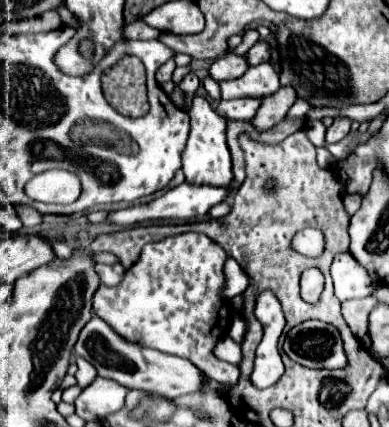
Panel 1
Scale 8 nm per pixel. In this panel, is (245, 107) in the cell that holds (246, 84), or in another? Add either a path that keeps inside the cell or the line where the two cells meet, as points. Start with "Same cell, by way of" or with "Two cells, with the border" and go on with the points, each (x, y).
Two cells, with the border (221, 99), (261, 99)

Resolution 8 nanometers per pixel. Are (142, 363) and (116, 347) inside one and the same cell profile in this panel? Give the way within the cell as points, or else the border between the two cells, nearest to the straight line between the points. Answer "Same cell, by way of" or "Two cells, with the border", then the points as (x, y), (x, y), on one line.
Same cell, by way of (129, 350)

